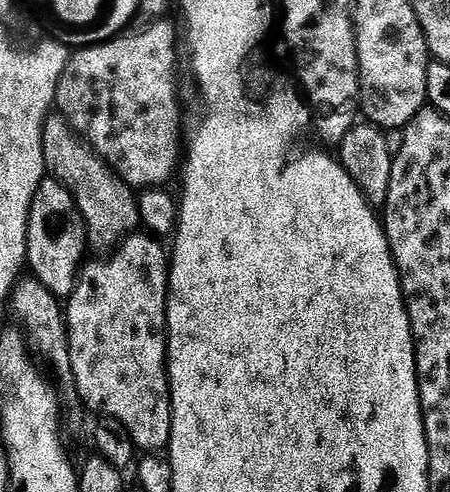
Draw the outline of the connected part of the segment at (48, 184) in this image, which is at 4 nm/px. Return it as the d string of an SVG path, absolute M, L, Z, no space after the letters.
M47 177L36 189L28 213L28 241L26 242L26 263L31 267L33 278L43 283L59 300L70 298L78 279L78 272L84 262L88 228L82 212L67 187L57 179Z

